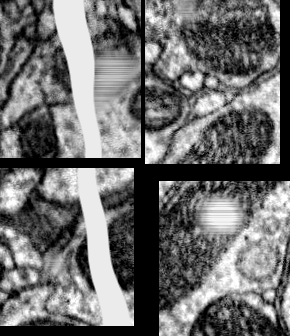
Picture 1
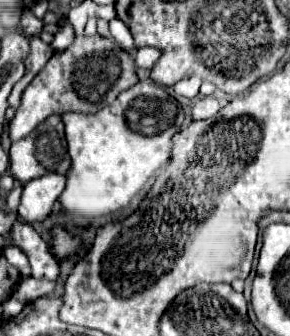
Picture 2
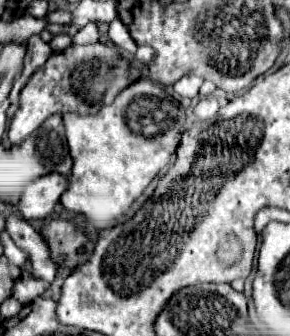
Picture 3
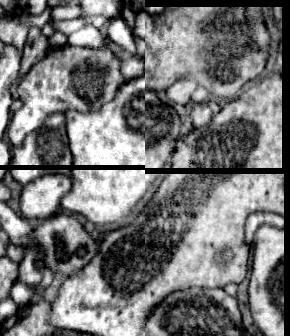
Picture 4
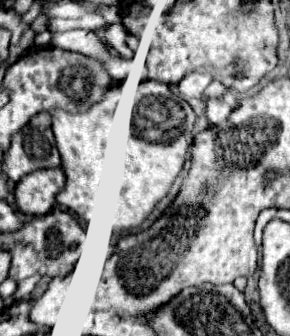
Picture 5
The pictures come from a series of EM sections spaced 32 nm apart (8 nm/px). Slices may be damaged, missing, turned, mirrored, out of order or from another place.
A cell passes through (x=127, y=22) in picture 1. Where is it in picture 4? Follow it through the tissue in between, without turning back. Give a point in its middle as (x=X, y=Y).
(x=119, y=32)

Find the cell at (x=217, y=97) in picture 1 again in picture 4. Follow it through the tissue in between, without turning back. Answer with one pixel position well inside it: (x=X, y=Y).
(x=202, y=115)

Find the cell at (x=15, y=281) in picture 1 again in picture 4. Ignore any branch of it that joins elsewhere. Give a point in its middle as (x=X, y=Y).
(x=20, y=293)

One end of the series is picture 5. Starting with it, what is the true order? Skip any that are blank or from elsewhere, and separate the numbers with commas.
5, 4, 3, 2, 1

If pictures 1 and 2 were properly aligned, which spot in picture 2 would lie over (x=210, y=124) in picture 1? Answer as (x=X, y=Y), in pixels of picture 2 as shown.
(x=201, y=131)

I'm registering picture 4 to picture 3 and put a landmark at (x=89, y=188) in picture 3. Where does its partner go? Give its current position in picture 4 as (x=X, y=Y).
(x=88, y=189)

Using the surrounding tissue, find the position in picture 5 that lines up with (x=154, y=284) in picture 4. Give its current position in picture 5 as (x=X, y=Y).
(x=171, y=282)

